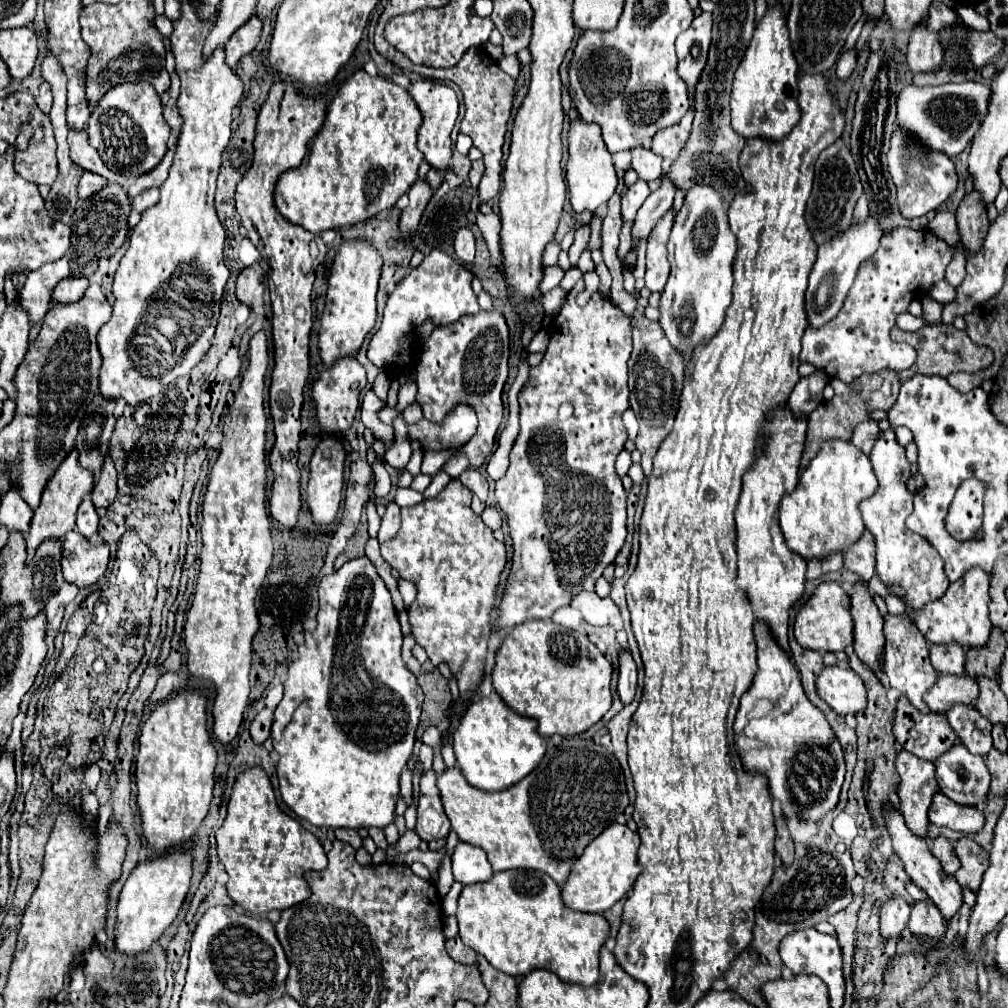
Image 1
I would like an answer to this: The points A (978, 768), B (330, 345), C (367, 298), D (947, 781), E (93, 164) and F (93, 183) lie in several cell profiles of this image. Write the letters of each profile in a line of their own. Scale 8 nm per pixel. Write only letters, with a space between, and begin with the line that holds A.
A D
B C
E
F

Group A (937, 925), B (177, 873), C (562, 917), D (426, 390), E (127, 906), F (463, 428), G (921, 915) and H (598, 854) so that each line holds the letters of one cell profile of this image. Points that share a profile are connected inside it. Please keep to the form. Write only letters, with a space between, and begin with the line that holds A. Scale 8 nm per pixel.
A G
B E
C
D
F
H

